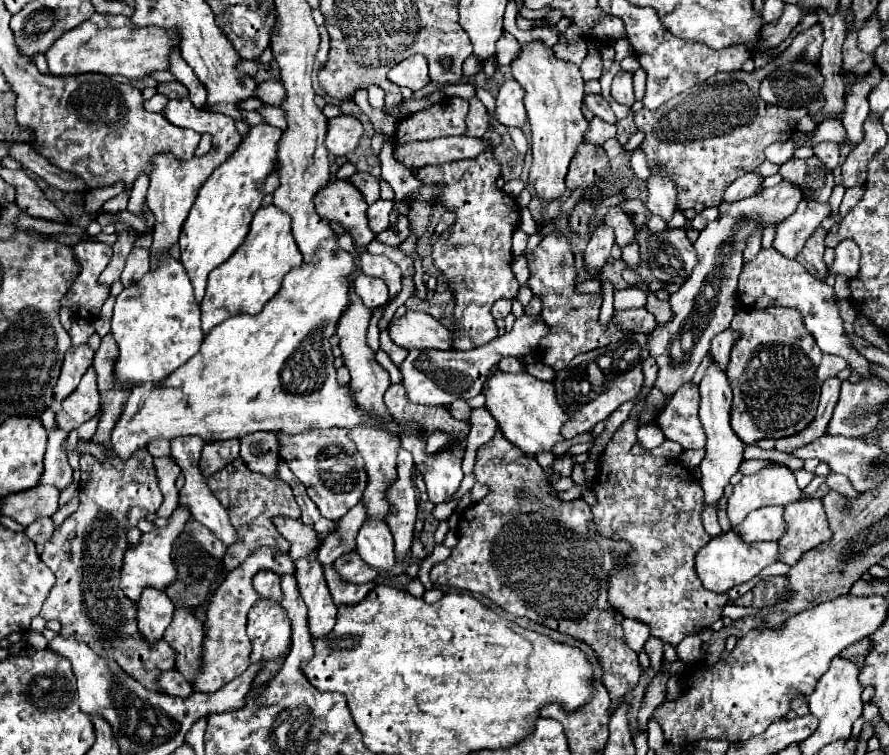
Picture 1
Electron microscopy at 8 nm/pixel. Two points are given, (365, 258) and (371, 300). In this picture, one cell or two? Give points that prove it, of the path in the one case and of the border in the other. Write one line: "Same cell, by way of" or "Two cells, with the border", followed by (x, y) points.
Two cells, with the border (361, 273), (385, 281), (389, 290), (390, 298)

